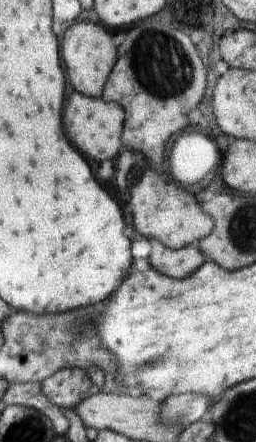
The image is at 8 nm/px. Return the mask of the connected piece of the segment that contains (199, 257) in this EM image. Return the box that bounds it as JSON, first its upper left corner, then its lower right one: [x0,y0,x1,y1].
[149,239,205,279]

